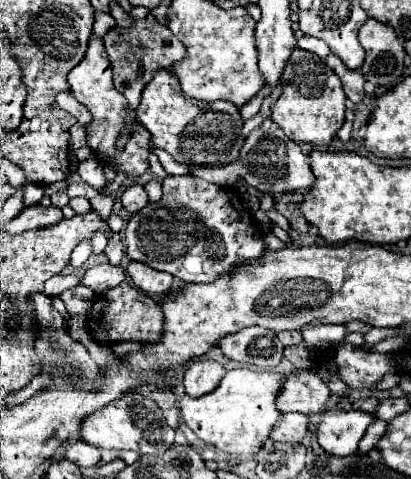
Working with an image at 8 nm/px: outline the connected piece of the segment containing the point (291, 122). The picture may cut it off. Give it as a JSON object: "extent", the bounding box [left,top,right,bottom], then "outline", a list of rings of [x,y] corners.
{"extent":[270,49,346,149],"outline":[[[294,49],[282,73],[282,95],[272,103],[270,119],[296,143],[312,143],[326,149],[344,125],[346,95],[336,73],[316,53]]]}

